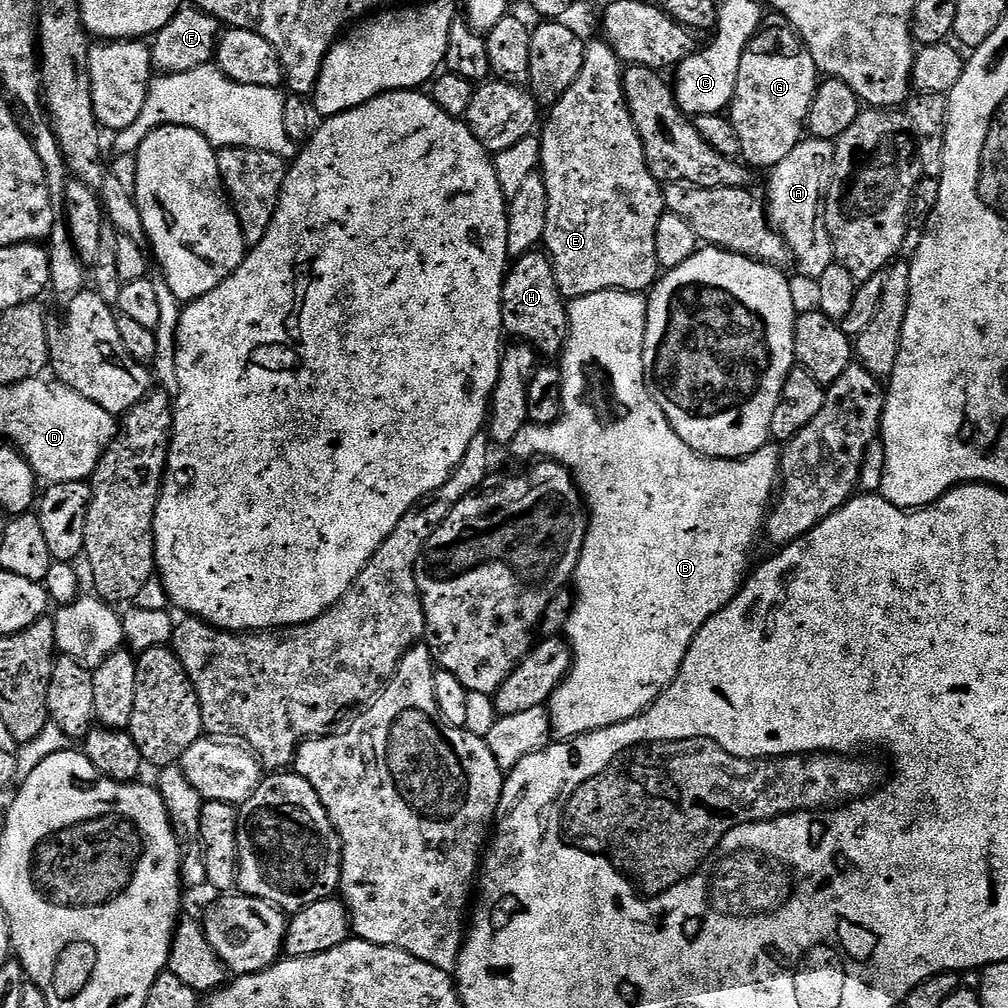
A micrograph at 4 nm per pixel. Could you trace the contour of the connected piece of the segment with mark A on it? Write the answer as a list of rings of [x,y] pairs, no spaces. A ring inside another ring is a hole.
[[[804,138],[794,146],[788,157],[771,169],[766,211],[768,221],[788,244],[791,259],[796,260],[795,271],[806,278],[819,280],[834,262],[832,239],[826,230],[824,197],[832,183],[832,164],[836,160],[836,146],[831,140]]]

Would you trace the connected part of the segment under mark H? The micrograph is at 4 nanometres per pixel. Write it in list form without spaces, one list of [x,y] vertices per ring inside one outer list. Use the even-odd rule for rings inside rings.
[[[543,251],[525,252],[511,265],[504,278],[504,301],[502,302],[503,331],[508,332],[517,341],[530,344],[541,357],[556,358],[563,353],[564,344],[568,341],[568,304],[560,295],[560,287],[556,281],[556,271],[551,259]]]

